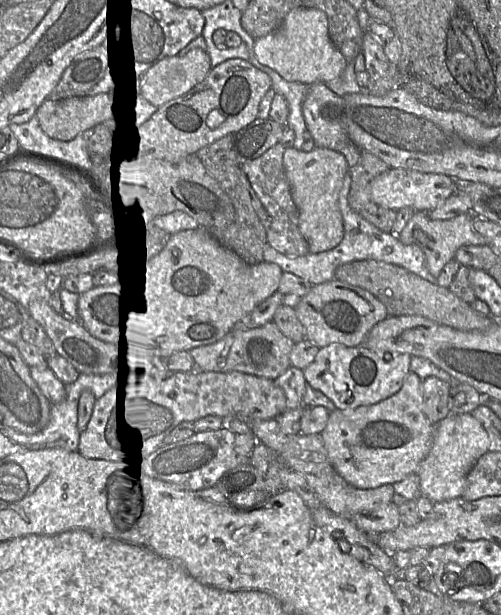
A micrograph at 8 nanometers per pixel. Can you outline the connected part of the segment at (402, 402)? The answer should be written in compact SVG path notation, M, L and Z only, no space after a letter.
M409 372L401 389L381 402L352 410L335 409L320 433L336 471L352 486L371 489L416 473L434 443L435 426L424 413L422 382Z

